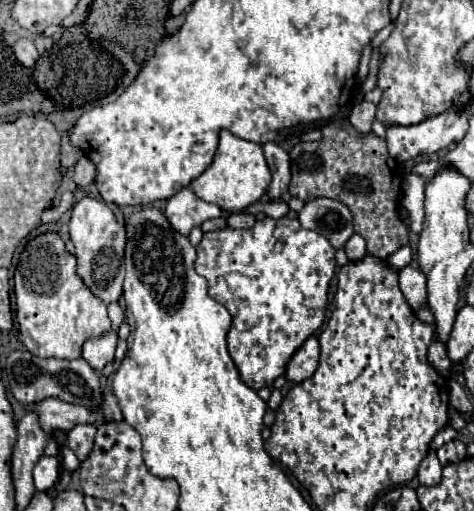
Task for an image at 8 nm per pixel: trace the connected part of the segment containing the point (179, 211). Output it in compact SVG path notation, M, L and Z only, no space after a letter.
M182 187L176 195L168 199L164 215L168 217L168 221L176 231L180 231L182 235L188 235L192 227L202 225L212 217L228 217L230 213L222 211L212 203L198 199L190 187Z

